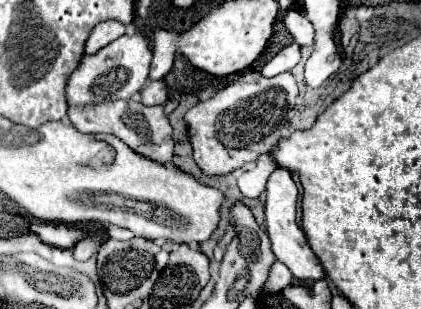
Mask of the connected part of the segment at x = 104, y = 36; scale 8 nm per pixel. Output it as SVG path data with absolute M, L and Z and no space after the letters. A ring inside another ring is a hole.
M117 20L99 22L99 24L91 30L91 34L89 34L87 42L85 42L85 54L93 54L93 52L101 50L101 46L107 46L109 42L117 40L117 38L123 36L123 34L125 34L125 26L123 26L121 22L117 22Z

